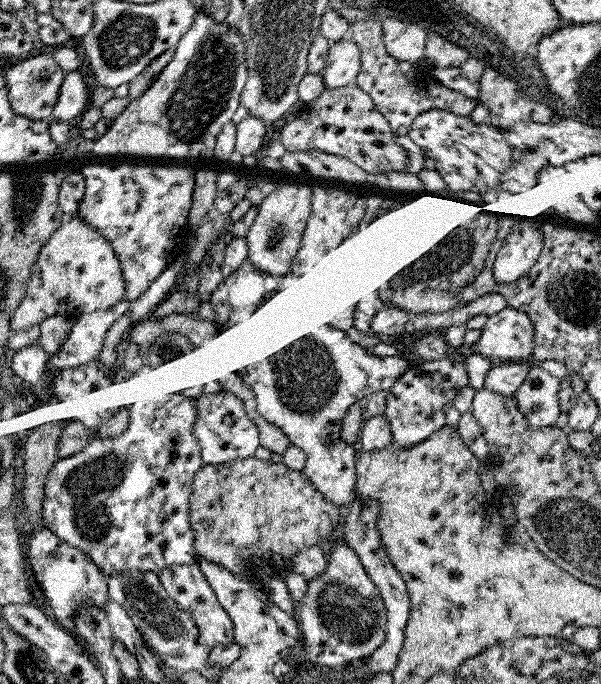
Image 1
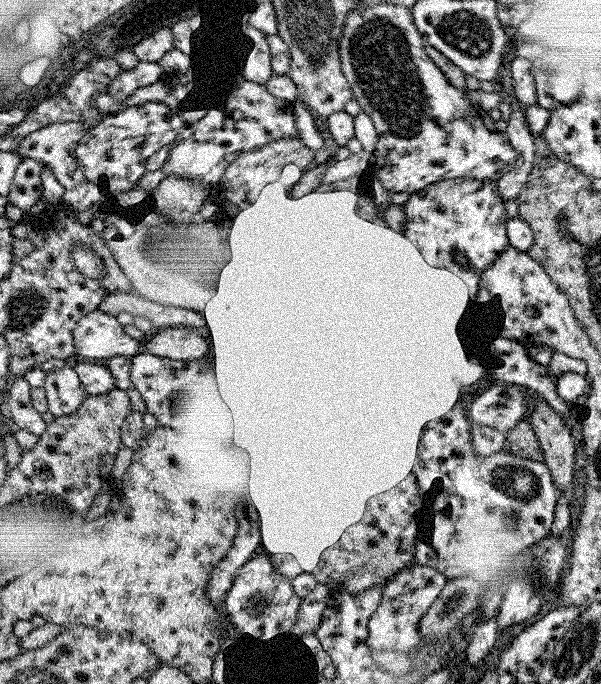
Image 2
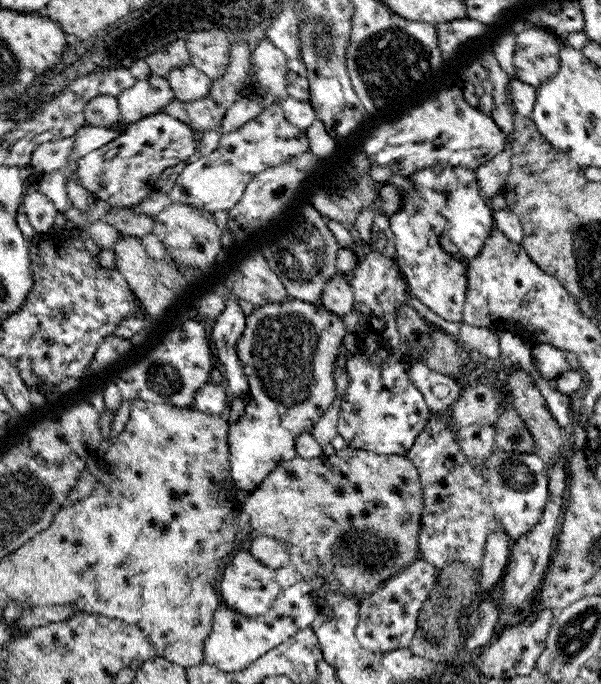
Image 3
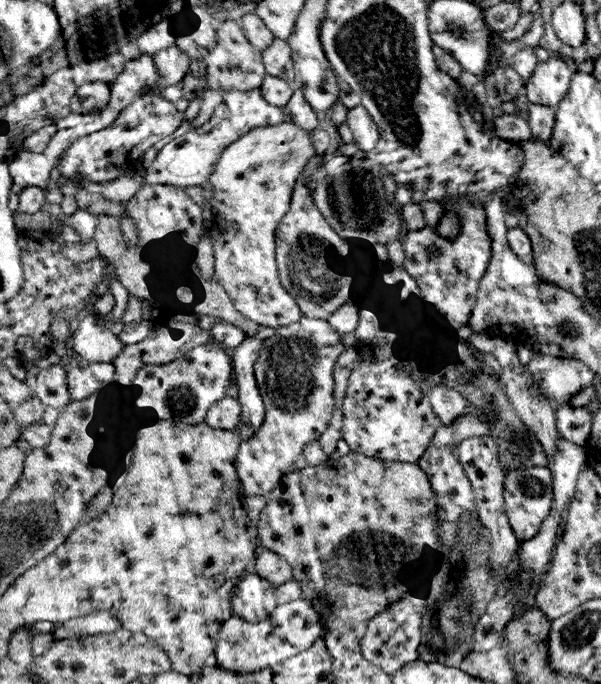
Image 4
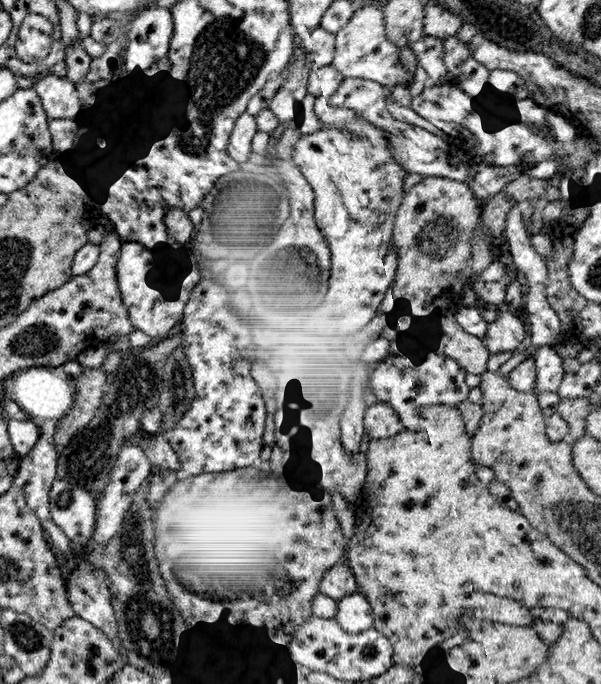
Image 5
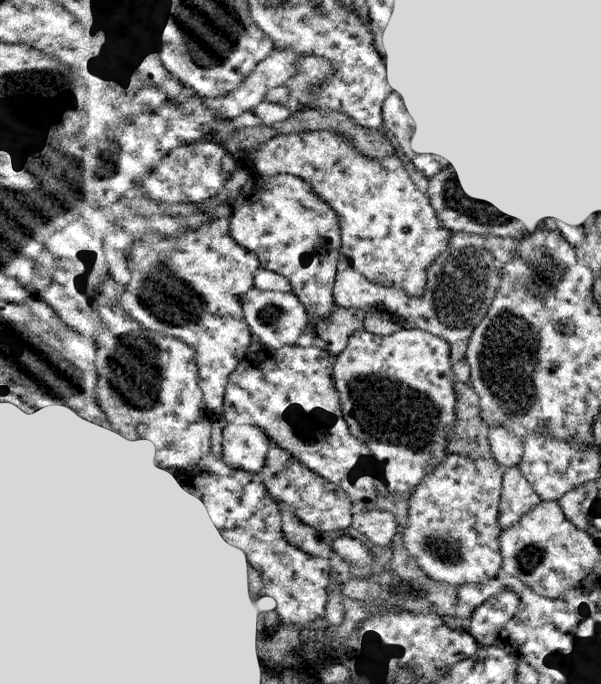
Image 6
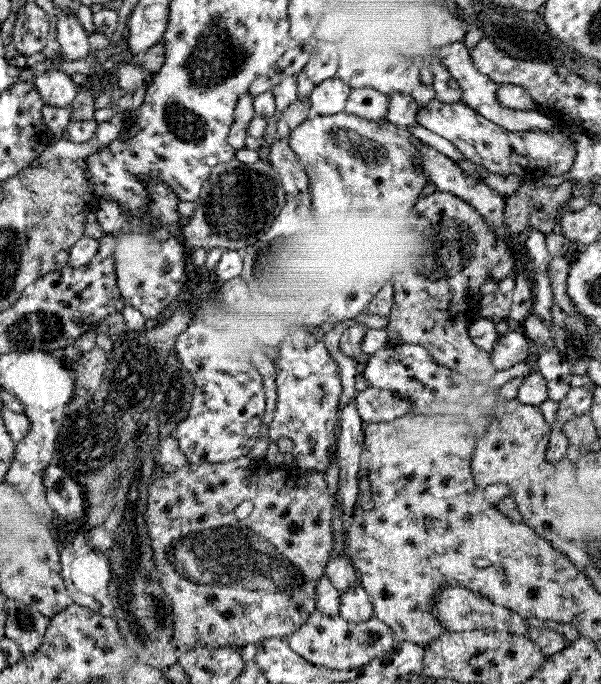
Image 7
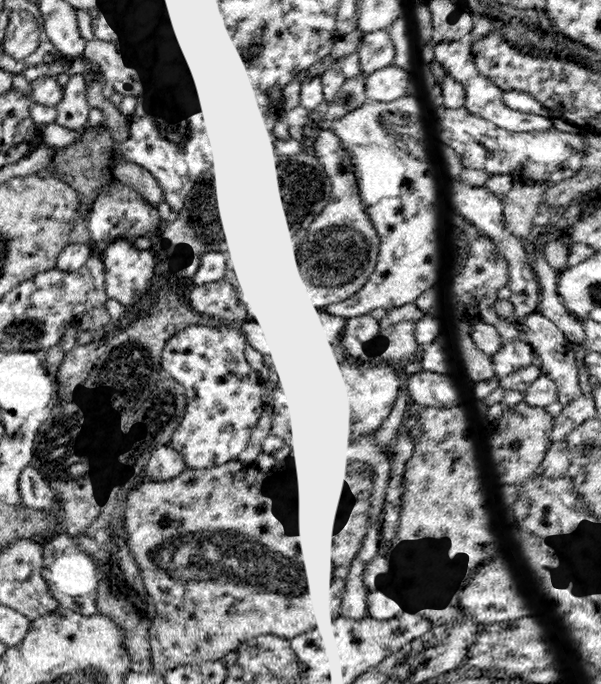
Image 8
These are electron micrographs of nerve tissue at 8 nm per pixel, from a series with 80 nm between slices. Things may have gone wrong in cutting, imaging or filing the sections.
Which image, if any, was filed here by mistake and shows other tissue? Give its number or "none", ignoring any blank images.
6

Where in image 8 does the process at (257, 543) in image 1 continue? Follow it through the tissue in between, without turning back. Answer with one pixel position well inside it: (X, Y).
(219, 578)

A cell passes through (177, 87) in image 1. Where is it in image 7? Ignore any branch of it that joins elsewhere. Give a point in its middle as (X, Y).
(227, 26)

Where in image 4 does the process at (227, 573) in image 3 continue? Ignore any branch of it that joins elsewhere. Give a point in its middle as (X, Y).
(254, 600)

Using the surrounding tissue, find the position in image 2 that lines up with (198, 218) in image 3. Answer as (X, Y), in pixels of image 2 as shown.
(180, 194)

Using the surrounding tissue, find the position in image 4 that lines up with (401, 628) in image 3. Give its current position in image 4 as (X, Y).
(408, 637)

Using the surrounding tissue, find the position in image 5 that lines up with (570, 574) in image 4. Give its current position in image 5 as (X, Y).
(33, 586)

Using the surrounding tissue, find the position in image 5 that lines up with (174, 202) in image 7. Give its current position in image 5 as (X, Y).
(177, 214)

